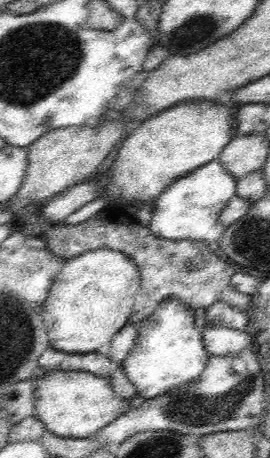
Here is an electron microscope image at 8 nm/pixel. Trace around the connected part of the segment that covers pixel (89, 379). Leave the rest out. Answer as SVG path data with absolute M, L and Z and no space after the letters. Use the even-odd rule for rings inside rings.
M38 366L35 380L34 412L33 414L44 423L46 433L51 433L62 438L88 438L95 436L96 432L122 416L130 410L129 399L117 397L114 394L108 377L96 376L86 371L60 370L46 371Z

